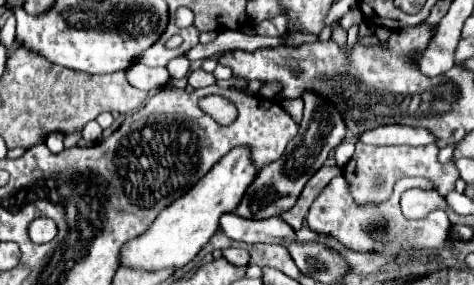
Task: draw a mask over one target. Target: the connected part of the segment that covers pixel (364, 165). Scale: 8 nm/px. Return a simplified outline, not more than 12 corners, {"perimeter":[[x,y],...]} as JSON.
{"perimeter":[[356,142],[344,166],[352,198],[382,202],[396,180],[422,176],[438,194],[458,170],[438,148]]}

